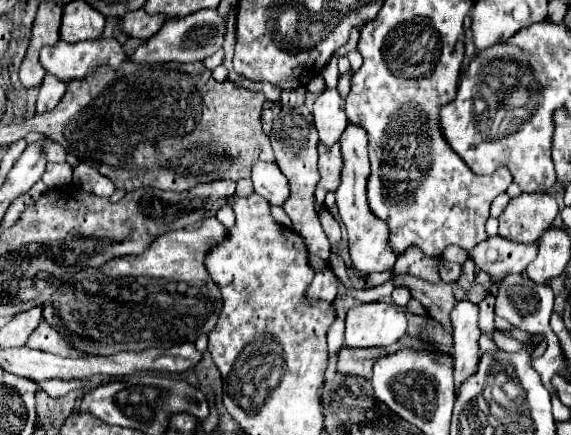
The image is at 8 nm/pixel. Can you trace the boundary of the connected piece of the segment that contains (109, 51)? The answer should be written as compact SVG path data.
M115 37L79 43L59 41L57 45L43 47L41 51L41 65L47 69L47 73L65 83L87 77L93 69L97 69L97 65L111 65L117 69L117 65L121 65L125 59L125 49Z

